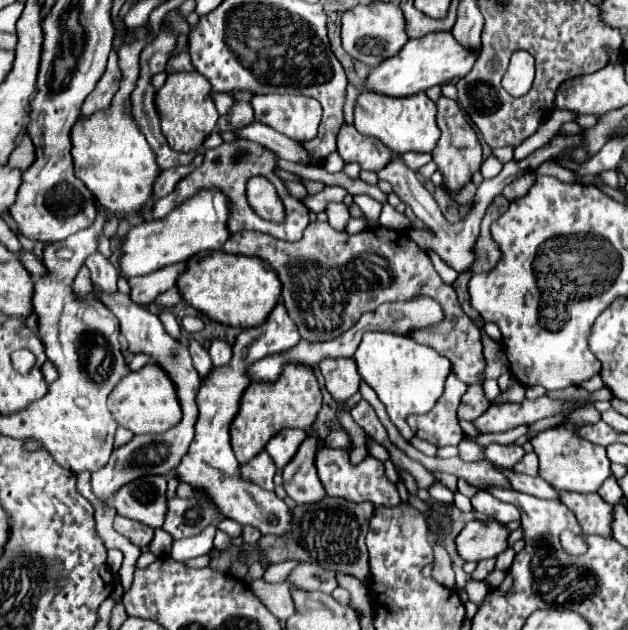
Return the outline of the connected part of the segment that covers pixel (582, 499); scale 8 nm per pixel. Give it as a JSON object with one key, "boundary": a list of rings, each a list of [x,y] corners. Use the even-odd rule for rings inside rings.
{"boundary":[[[560,490],[558,496],[560,496],[560,502],[576,514],[584,534],[600,534],[604,538],[610,536],[612,506],[608,506],[596,492],[578,494],[578,492]]]}

